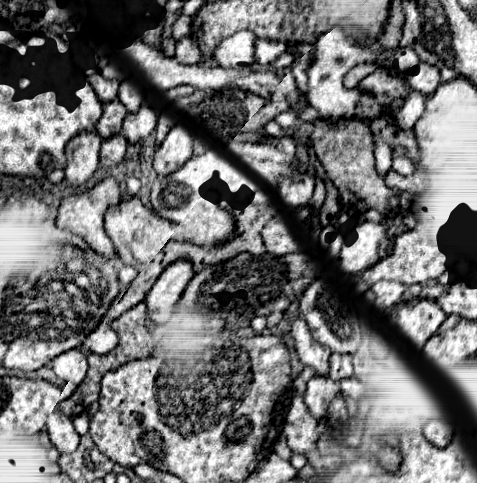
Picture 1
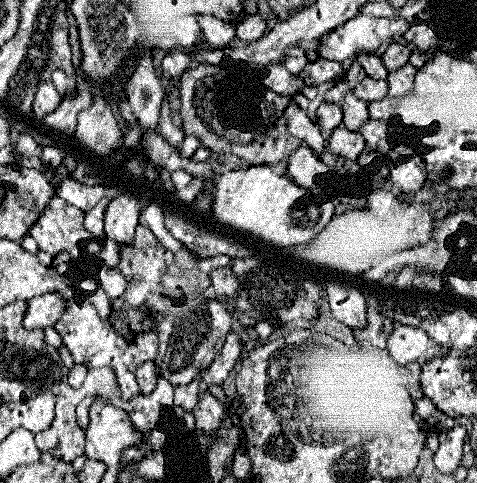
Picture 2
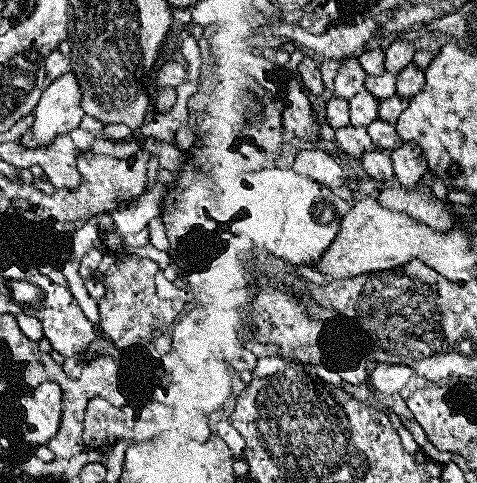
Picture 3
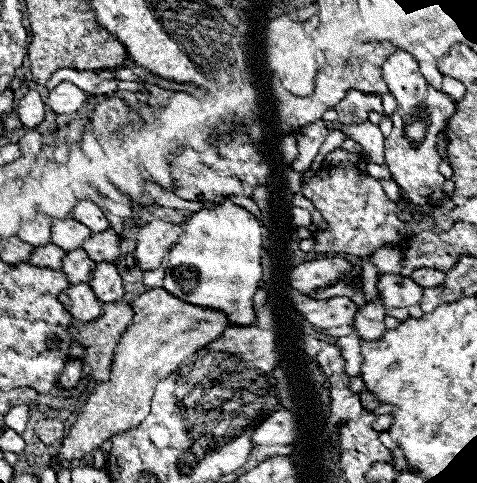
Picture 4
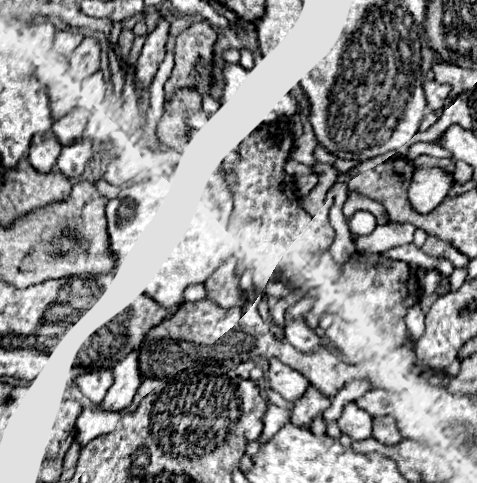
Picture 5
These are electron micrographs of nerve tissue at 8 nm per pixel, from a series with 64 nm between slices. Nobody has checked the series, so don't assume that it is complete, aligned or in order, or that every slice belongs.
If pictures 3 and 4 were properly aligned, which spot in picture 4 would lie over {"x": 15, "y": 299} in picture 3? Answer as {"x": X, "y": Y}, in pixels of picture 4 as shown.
{"x": 427, "y": 118}

